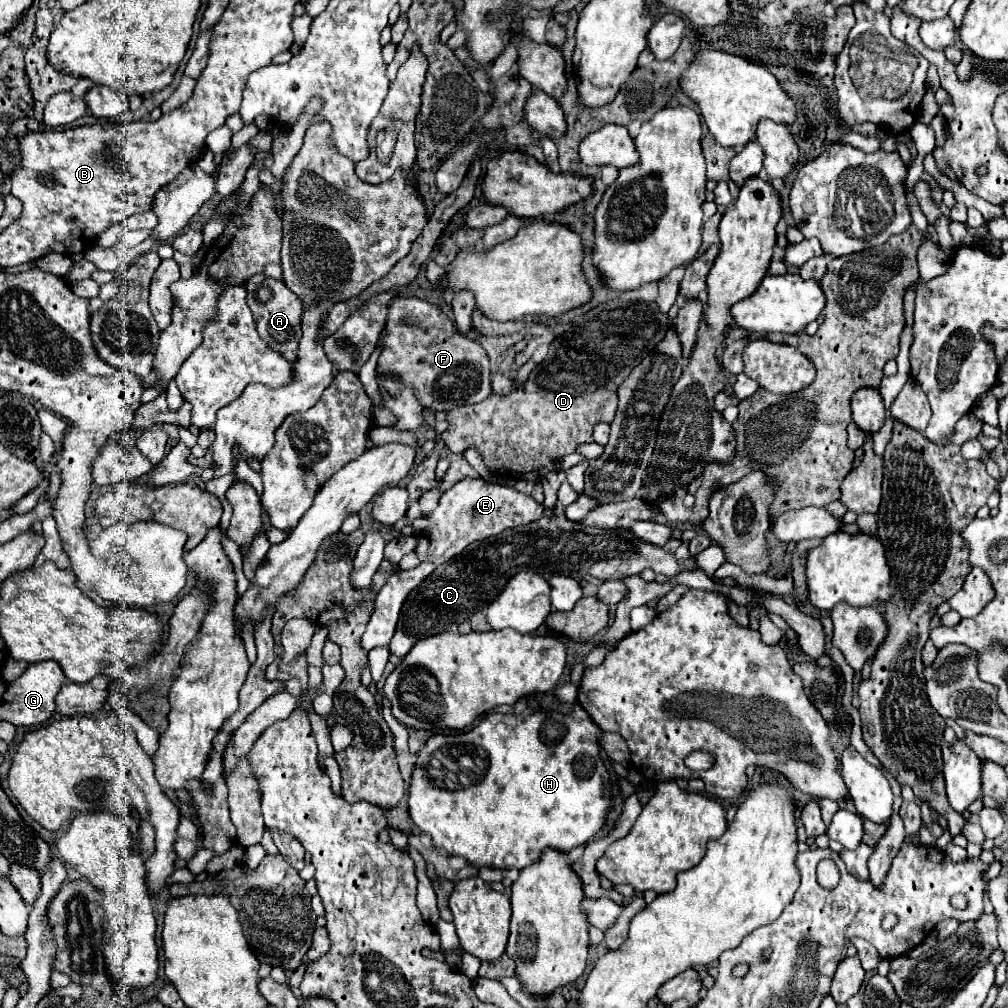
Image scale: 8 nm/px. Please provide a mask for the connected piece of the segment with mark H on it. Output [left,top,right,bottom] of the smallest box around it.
[408,704,612,870]

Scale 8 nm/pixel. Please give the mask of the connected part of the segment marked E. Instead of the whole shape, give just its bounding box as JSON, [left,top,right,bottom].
[412,478,544,564]

